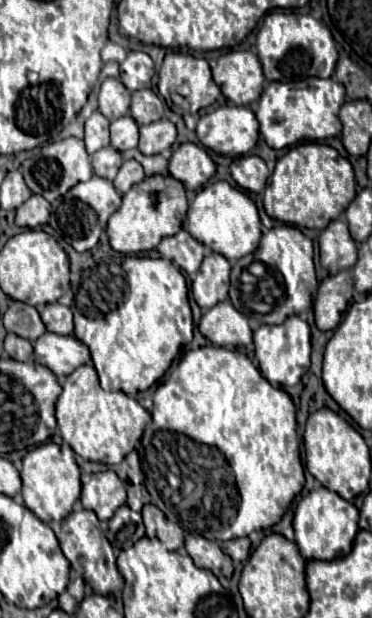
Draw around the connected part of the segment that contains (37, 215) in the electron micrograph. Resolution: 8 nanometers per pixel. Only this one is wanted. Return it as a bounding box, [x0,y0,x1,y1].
[16,194,50,228]

